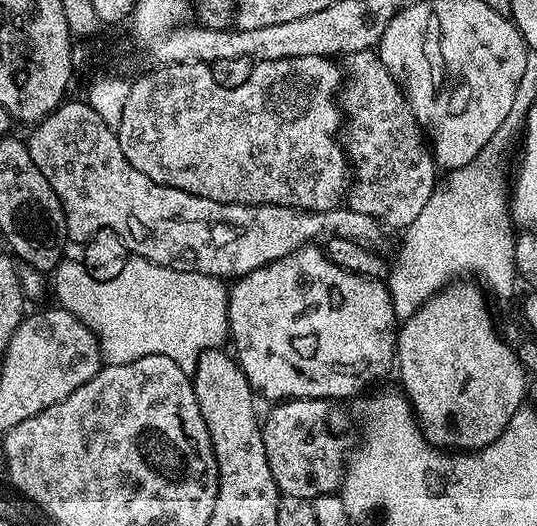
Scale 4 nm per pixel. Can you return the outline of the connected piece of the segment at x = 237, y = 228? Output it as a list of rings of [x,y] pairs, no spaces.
[[[70,100],[62,101],[61,105],[48,114],[43,121],[36,123],[32,127],[33,135],[27,138],[27,145],[31,152],[31,160],[35,160],[35,168],[39,168],[39,172],[43,172],[43,176],[47,176],[47,180],[51,184],[52,190],[59,196],[60,204],[64,209],[65,214],[65,228],[64,233],[77,244],[83,244],[89,239],[95,231],[109,230],[114,231],[126,248],[126,251],[136,258],[143,258],[151,260],[152,263],[159,263],[161,265],[172,265],[176,263],[176,259],[185,253],[193,254],[193,258],[197,261],[196,269],[206,274],[211,274],[215,278],[222,280],[236,280],[242,278],[247,272],[255,272],[255,268],[271,264],[275,260],[279,260],[283,256],[287,256],[291,251],[297,250],[300,246],[312,243],[317,240],[321,233],[325,236],[336,236],[343,240],[351,240],[360,246],[368,246],[370,248],[376,247],[376,242],[380,240],[382,227],[371,216],[363,216],[363,212],[355,212],[348,208],[338,208],[336,210],[296,210],[290,206],[244,206],[238,202],[216,202],[210,198],[203,196],[195,196],[183,192],[179,188],[171,188],[159,184],[155,180],[151,180],[147,176],[143,176],[143,172],[139,172],[129,163],[123,156],[123,152],[117,143],[117,131],[106,119],[99,117],[91,107],[88,101],[81,100],[81,102],[69,102]]]

